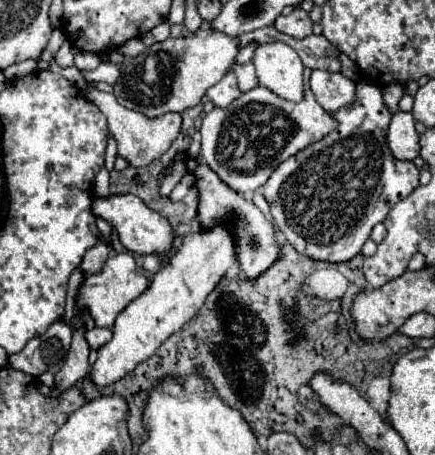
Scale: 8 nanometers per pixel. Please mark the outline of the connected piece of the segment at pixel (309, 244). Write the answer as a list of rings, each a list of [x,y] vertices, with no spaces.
[[[357,84],[357,98],[351,106],[335,112],[339,122],[337,130],[327,138],[303,148],[275,168],[261,194],[271,204],[271,216],[283,230],[287,242],[301,254],[311,254],[315,260],[347,262],[357,256],[377,222],[383,222],[387,212],[403,198],[407,198],[419,186],[419,168],[407,160],[391,162],[391,150],[387,146],[387,126],[391,112],[383,102],[383,94],[373,84]]]

